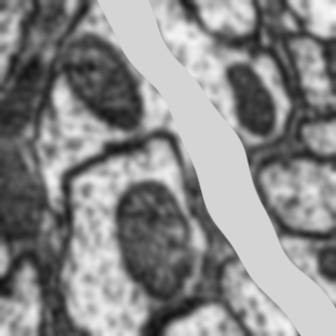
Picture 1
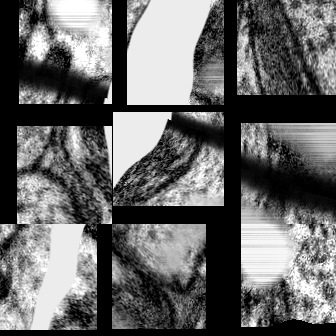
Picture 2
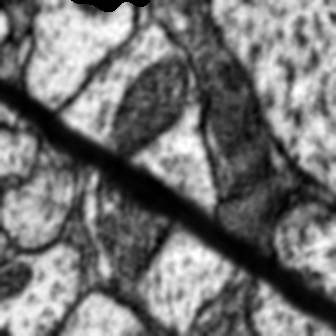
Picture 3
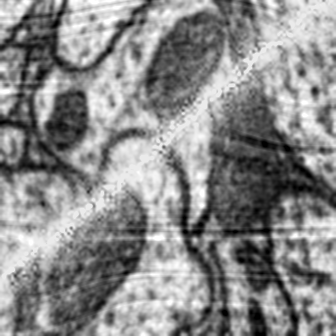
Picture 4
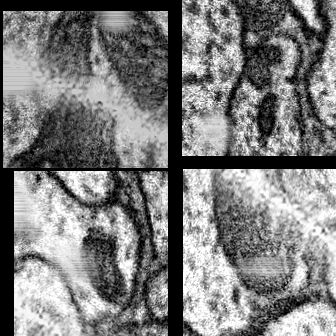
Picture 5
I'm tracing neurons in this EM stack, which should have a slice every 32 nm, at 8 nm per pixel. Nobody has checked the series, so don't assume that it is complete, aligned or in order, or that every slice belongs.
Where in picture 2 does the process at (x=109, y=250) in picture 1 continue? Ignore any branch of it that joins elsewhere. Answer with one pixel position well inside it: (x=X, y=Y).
(x=186, y=146)

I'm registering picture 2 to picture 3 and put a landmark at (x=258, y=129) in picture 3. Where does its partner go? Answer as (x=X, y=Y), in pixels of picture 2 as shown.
(x=298, y=63)

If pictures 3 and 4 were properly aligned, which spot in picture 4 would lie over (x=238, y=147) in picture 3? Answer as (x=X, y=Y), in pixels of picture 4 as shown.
(x=241, y=120)

